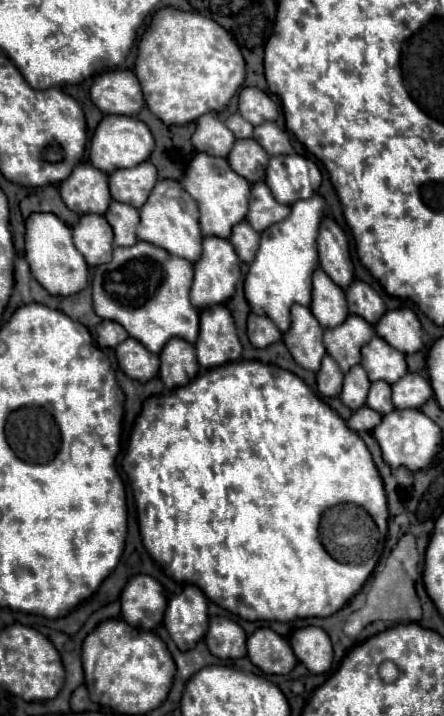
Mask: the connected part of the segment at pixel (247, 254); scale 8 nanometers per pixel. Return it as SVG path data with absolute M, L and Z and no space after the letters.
M241 221L239 225L233 227L233 233L229 237L229 241L235 245L235 251L239 253L239 259L243 263L251 263L257 249L259 249L259 233L247 223L247 221Z

